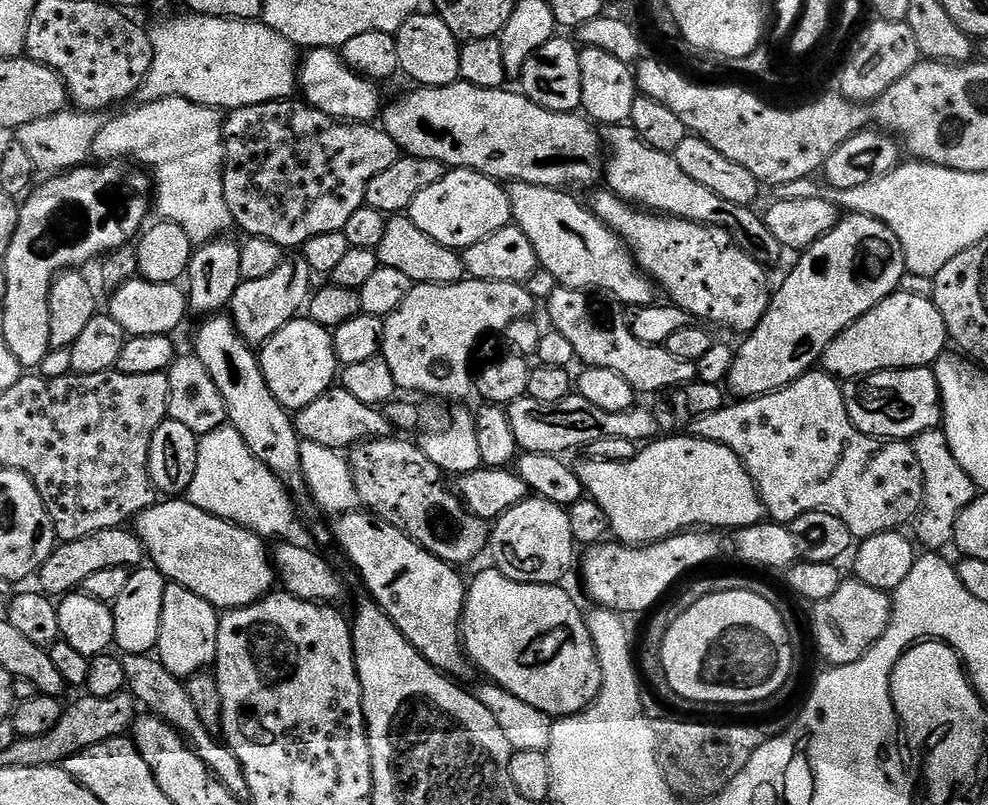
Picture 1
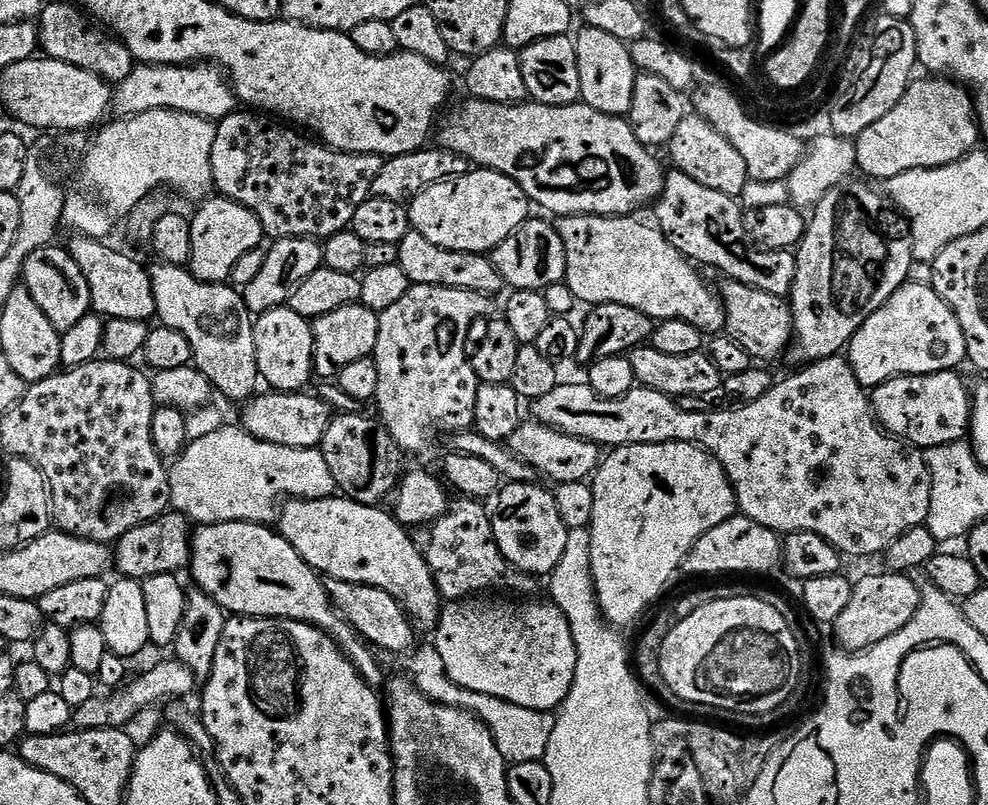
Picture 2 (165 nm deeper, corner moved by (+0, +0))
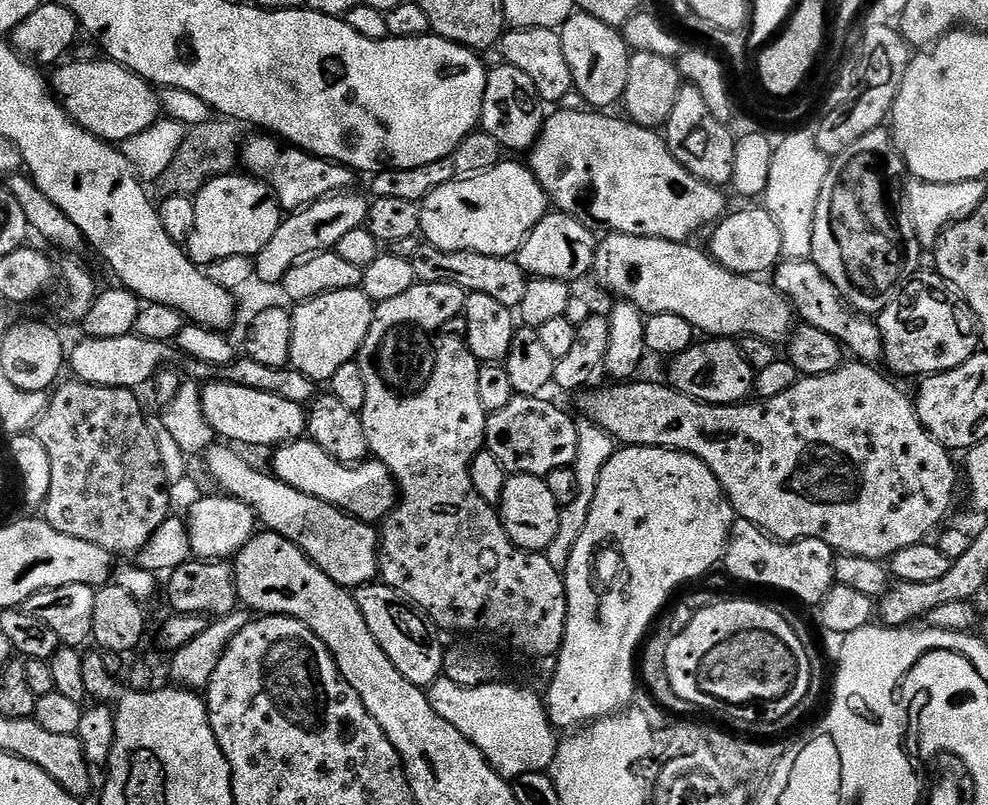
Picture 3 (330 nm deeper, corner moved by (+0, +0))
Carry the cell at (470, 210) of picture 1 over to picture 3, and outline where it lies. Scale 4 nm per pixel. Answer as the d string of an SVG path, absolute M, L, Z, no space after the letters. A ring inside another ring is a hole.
M501 162L474 178L438 186L419 206L420 231L434 247L512 258L549 211L550 201L527 163Z

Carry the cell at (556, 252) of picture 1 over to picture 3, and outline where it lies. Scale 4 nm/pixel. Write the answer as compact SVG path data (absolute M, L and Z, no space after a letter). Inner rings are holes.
M612 232L601 239L596 246L594 277L608 292L616 295L617 301L632 304L645 317L654 314L678 314L690 322L697 333L708 338L739 338L753 336L780 346L791 337L794 331L794 309L771 283L763 284L763 279L754 276L735 276L716 263L707 251L699 252L691 248L691 243L670 242L649 236L627 236Z

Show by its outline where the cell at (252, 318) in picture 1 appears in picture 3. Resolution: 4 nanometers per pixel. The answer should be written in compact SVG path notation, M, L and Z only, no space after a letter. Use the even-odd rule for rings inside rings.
M337 194L328 196L325 200L319 200L310 205L309 208L302 208L299 212L293 212L285 215L281 219L278 230L274 234L274 238L270 238L270 242L266 242L266 246L262 246L262 250L255 256L256 274L255 279L261 280L264 284L279 285L284 279L286 270L290 270L295 264L314 256L318 252L331 252L335 249L337 242L347 234L348 231L355 228L365 227L368 219L367 199L363 200L360 196L352 196L353 194Z

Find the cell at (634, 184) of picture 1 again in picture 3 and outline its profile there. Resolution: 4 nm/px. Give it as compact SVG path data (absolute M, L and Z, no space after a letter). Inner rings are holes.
M790 260L775 269L774 287L788 300L807 327L830 334L862 364L879 365L884 359L884 343L880 338L880 326L875 319L850 310L838 295L836 287L808 260Z

